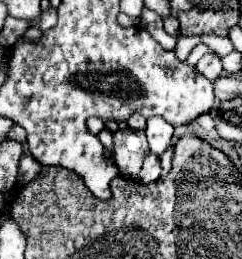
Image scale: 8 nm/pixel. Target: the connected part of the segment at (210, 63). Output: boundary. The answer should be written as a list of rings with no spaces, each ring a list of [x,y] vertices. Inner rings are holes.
[[[209,52],[209,54],[205,54],[199,62],[197,62],[197,72],[201,72],[205,78],[209,78],[209,80],[213,80],[213,78],[217,78],[217,76],[221,76],[223,74],[223,66],[221,66],[221,56],[219,54],[215,54],[215,52]]]

